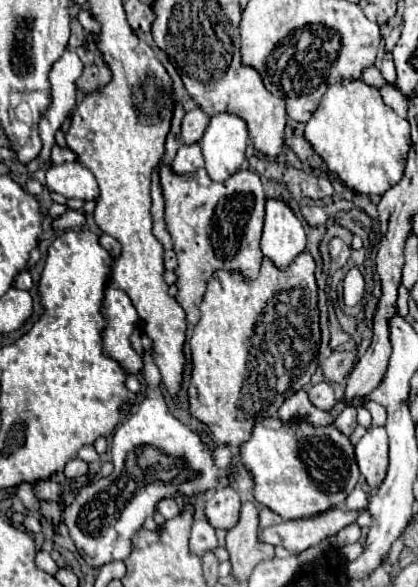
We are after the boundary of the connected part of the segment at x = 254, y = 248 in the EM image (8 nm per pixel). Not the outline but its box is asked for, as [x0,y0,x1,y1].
[160,102,266,326]

